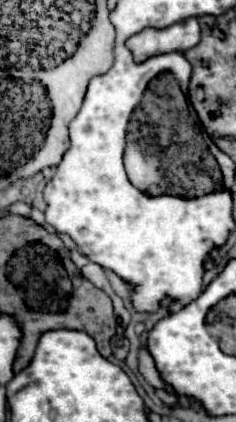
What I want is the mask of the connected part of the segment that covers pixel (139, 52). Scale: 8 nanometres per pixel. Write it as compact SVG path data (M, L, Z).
M191 17L165 29L147 27L139 35L131 35L131 39L127 39L127 49L131 55L135 55L135 63L143 63L143 59L149 59L151 55L163 55L167 51L185 53L187 49L195 47L199 39L199 23L195 17Z

